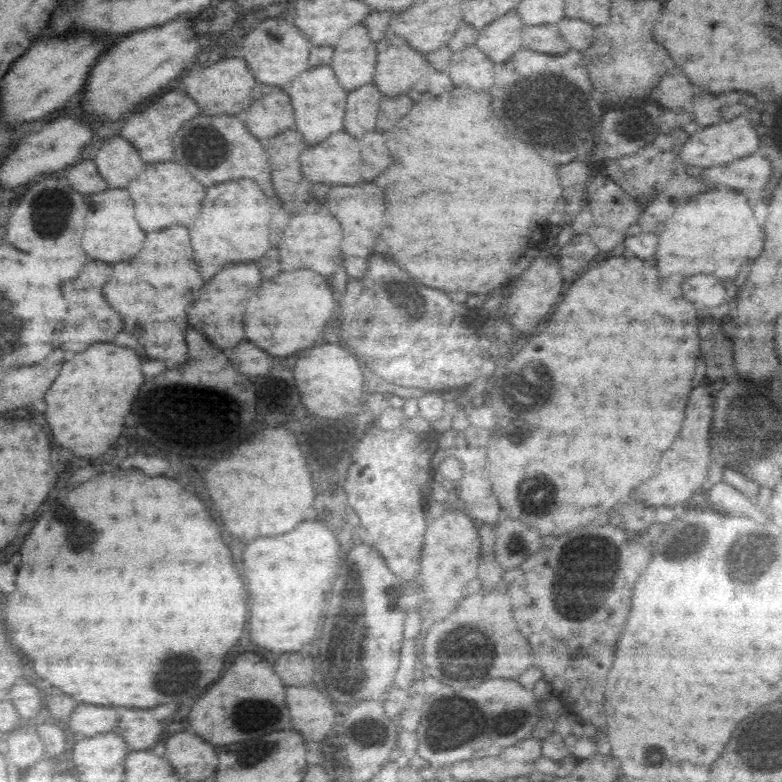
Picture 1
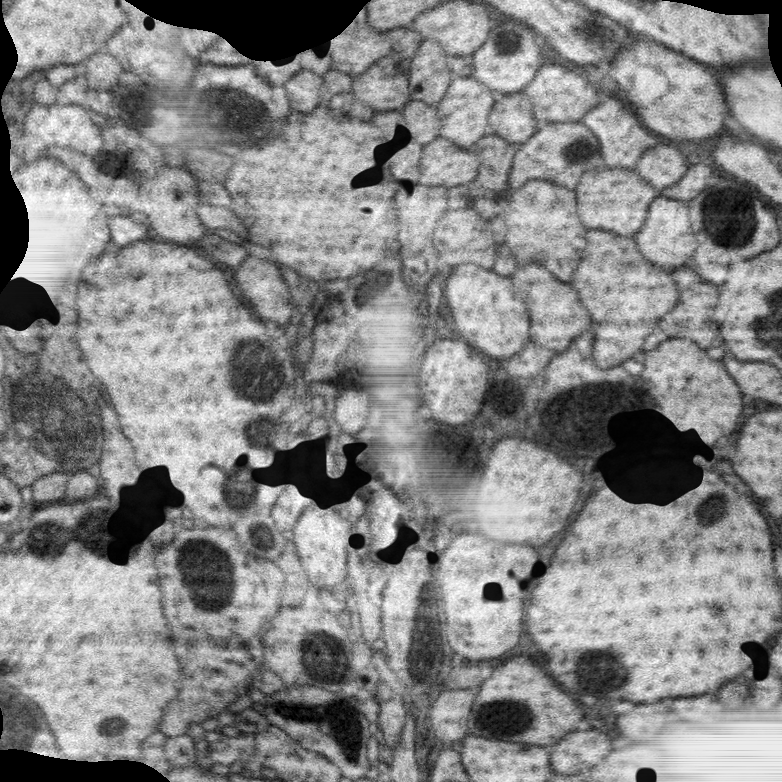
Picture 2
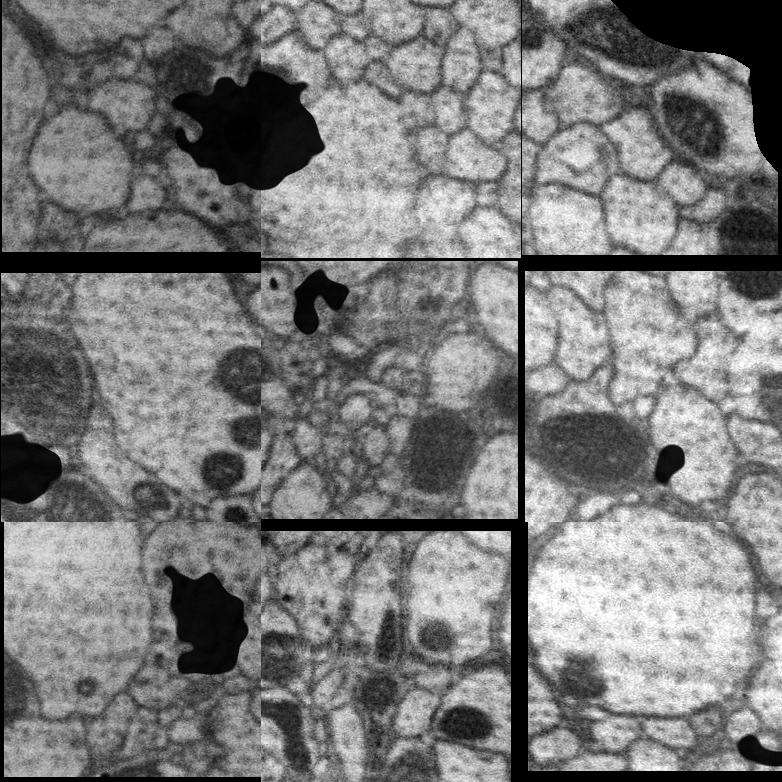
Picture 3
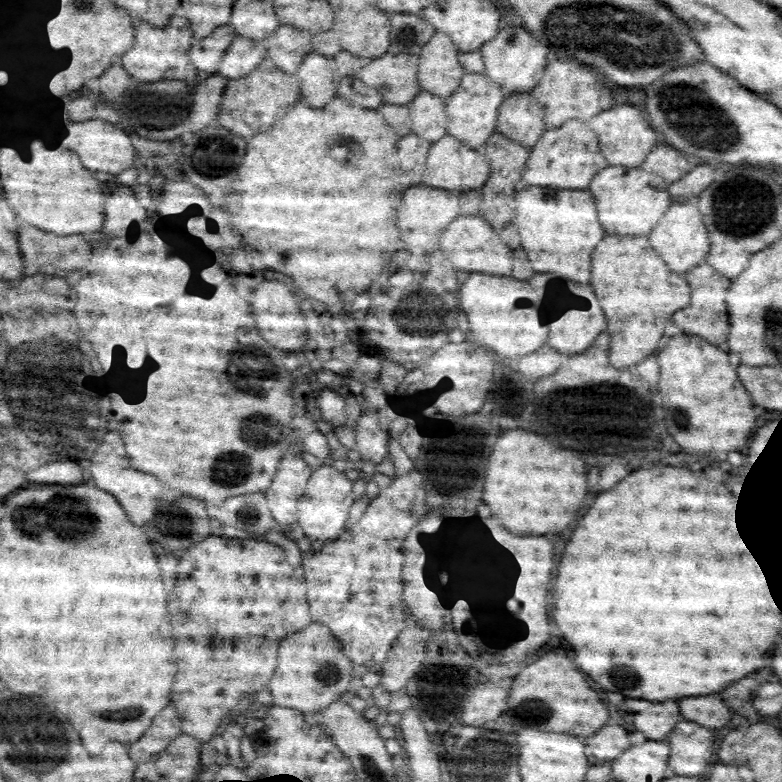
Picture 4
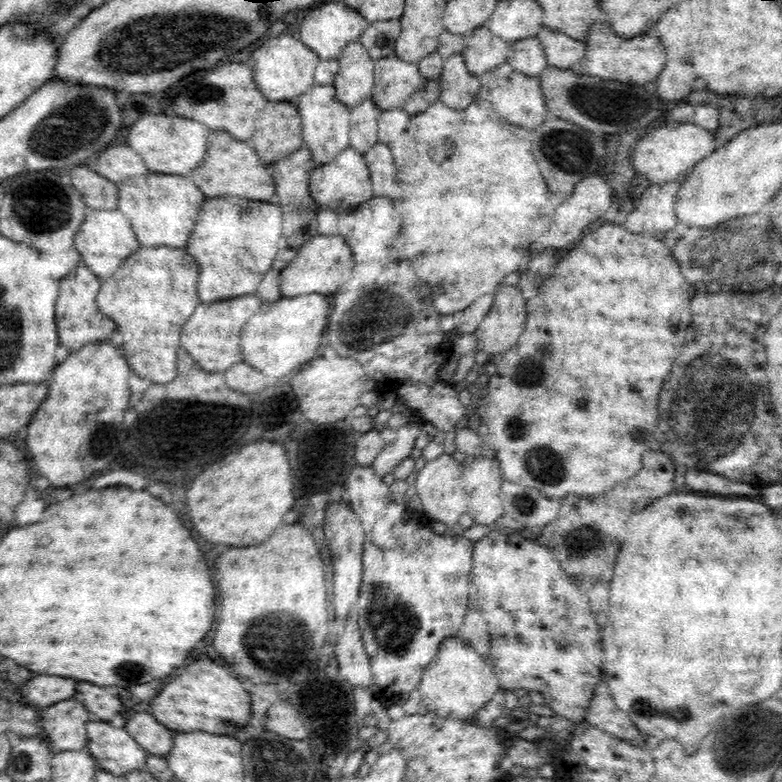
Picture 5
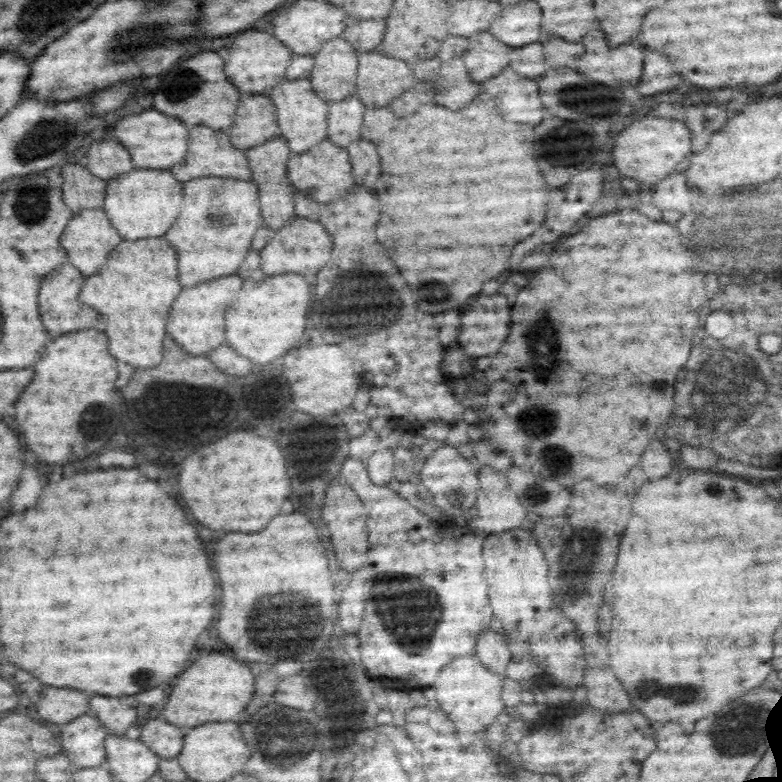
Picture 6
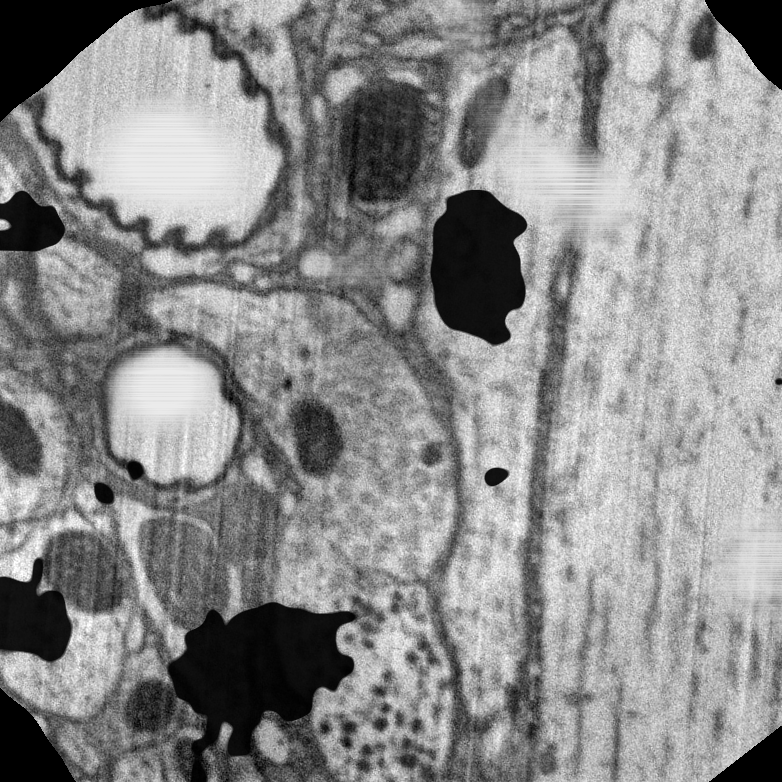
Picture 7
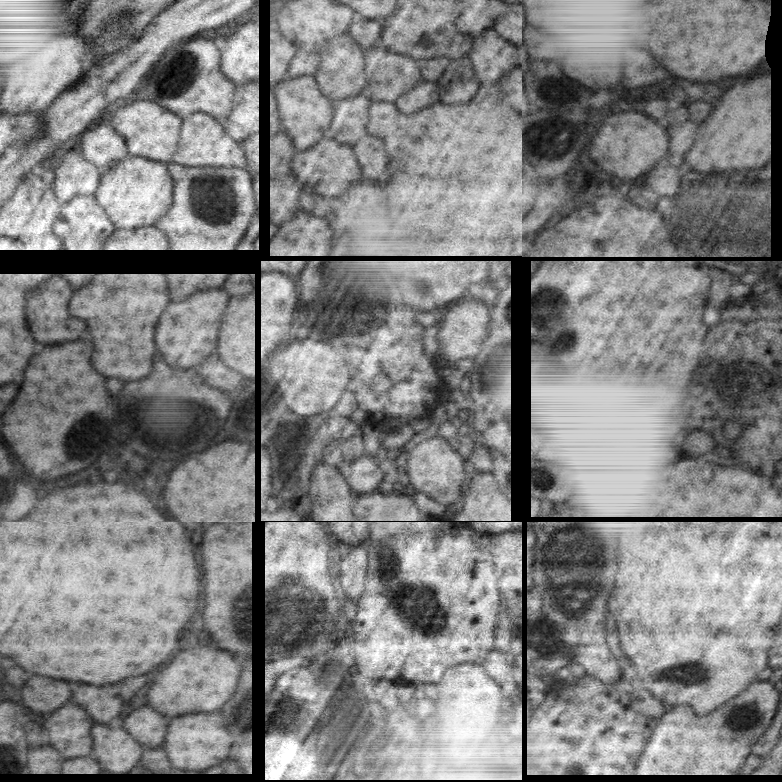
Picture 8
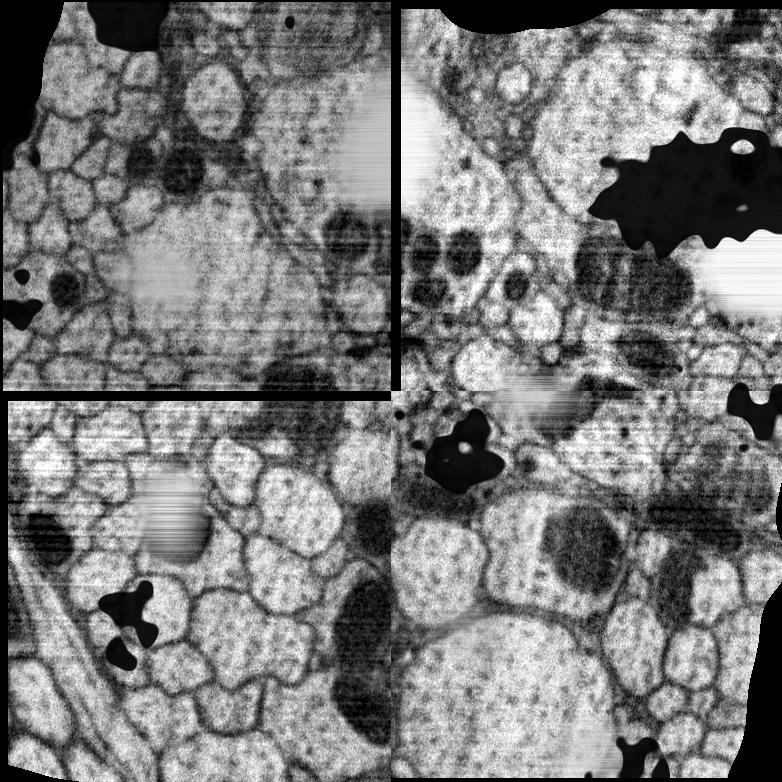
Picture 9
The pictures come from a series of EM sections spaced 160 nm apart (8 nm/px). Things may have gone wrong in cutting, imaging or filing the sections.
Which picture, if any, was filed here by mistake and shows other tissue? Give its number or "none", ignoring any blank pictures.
7

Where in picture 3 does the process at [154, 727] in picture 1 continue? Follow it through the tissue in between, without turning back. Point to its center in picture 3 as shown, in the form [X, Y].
[619, 730]

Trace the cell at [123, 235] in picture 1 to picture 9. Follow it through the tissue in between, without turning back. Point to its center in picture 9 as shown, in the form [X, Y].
[180, 667]

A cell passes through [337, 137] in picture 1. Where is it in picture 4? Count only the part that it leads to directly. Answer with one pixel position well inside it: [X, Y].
[452, 167]

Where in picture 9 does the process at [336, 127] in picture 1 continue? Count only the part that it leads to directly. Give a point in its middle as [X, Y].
[115, 432]

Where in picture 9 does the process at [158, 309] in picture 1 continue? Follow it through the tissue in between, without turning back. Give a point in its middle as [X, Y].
[242, 640]

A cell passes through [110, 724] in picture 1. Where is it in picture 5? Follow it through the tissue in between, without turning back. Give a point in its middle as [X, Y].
[44, 690]

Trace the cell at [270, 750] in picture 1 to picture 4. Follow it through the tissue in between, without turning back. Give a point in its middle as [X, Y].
[549, 763]

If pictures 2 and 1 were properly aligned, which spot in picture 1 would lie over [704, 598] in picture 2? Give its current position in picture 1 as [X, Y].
[81, 610]

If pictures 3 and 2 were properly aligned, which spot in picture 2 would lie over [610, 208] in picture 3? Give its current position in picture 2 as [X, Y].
[588, 200]

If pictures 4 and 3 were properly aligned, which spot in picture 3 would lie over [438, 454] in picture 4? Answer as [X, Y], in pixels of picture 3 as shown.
[429, 449]

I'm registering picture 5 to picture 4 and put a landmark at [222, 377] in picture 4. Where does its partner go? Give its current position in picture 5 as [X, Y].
[556, 380]

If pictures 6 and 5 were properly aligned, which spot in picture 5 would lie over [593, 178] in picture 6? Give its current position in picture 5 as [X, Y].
[593, 180]

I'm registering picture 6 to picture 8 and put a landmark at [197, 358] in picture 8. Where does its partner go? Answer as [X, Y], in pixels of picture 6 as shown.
[203, 345]

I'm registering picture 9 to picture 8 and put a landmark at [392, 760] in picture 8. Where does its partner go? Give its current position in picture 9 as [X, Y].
[752, 476]

